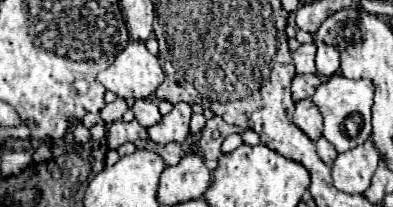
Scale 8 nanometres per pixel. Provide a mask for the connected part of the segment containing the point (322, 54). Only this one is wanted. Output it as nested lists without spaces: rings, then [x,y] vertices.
[[[318,42],[318,52],[316,52],[316,70],[318,74],[324,74],[324,76],[332,76],[340,70],[340,56],[338,56],[338,50],[324,44],[324,42]]]

